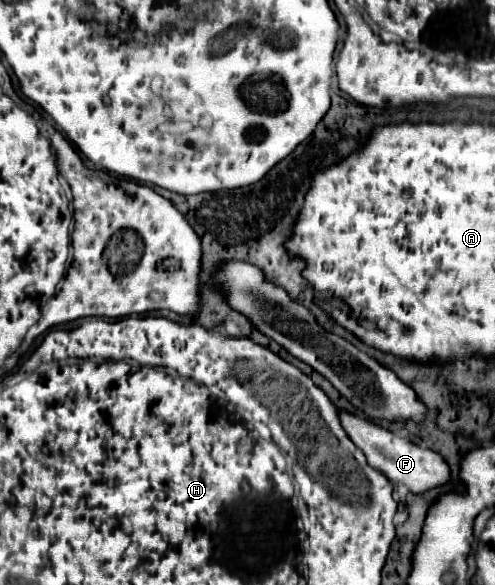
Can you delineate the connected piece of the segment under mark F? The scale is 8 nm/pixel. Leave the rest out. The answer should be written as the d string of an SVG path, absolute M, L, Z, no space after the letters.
M340 413L340 419L342 419L342 427L346 429L346 433L354 441L354 445L366 455L370 467L384 473L392 485L404 485L404 487L408 487L410 493L422 495L430 489L444 487L450 483L450 479L452 479L450 467L436 451L422 449L416 443L412 443L404 437L398 437L386 429L380 429L378 425L366 421L366 419L352 417L348 413Z

